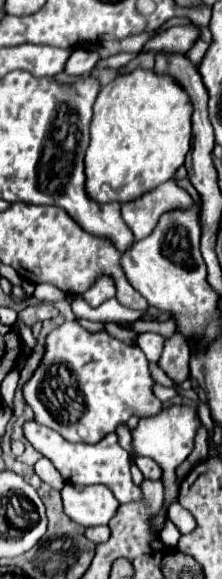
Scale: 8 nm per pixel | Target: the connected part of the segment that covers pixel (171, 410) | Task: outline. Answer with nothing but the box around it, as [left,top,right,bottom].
[131,405,201,505]

